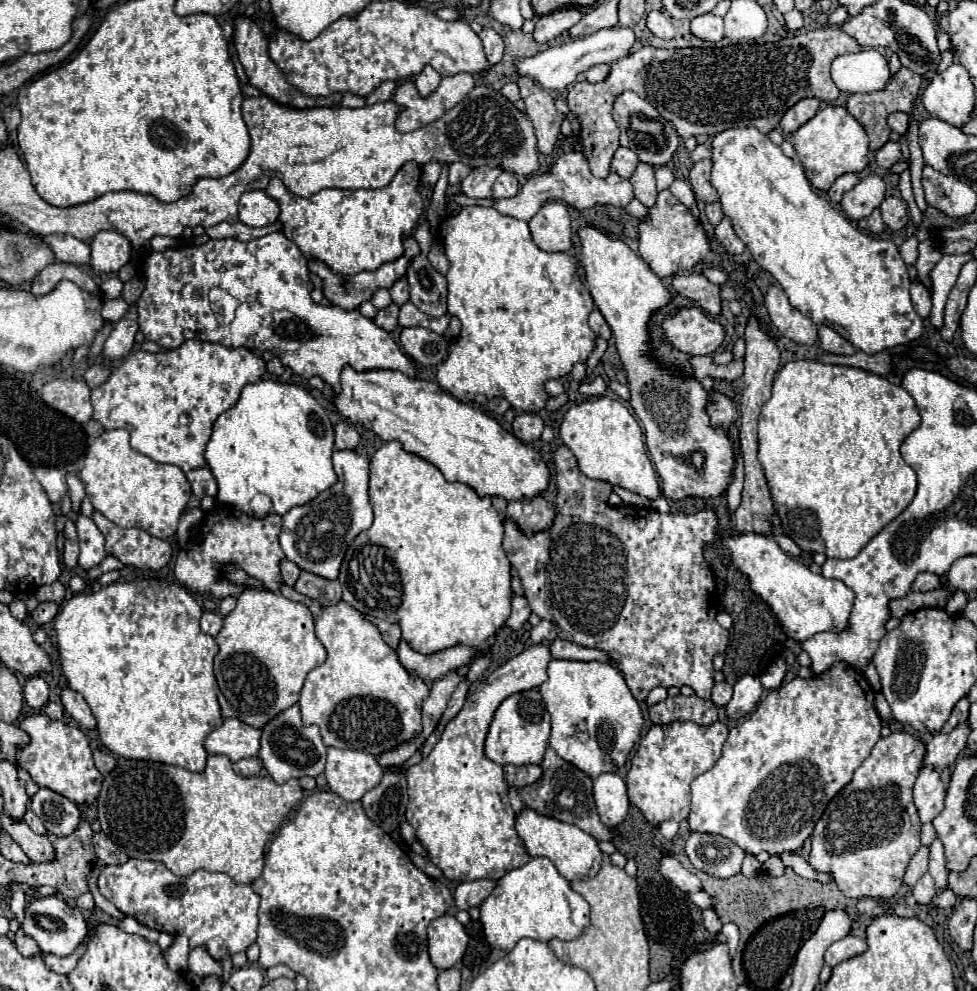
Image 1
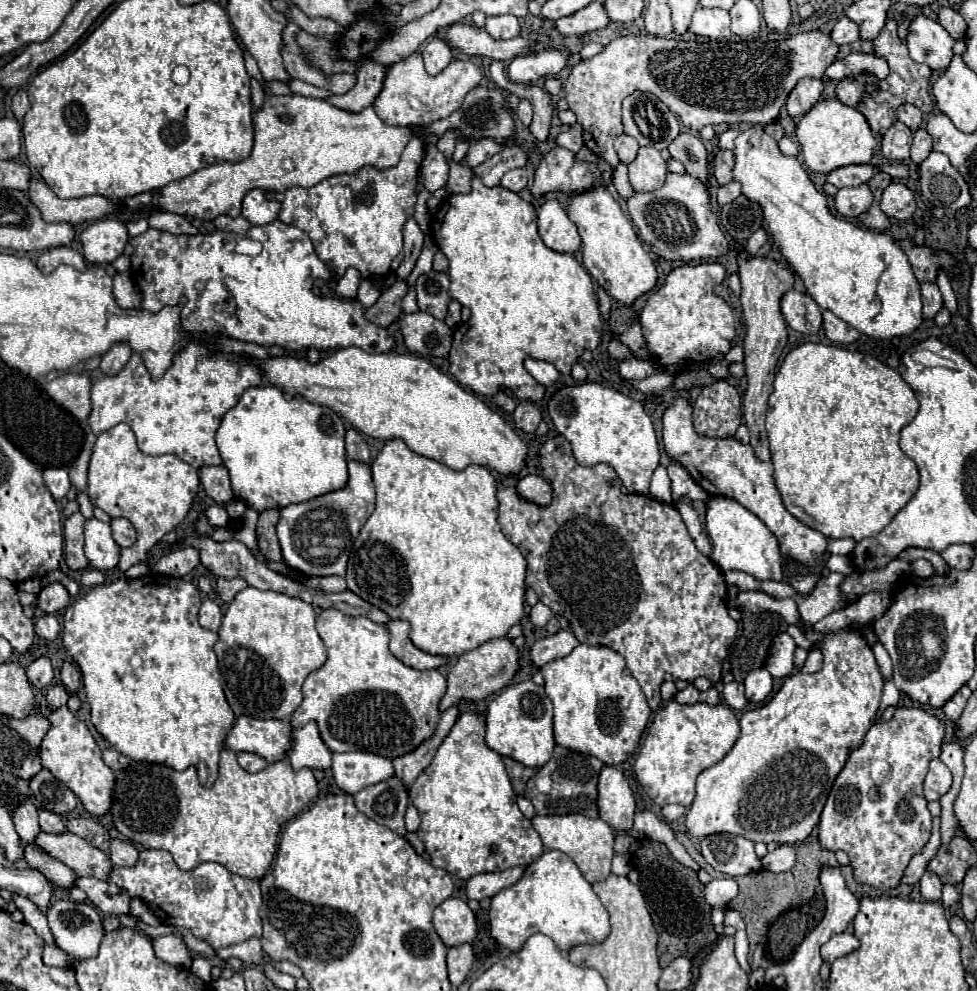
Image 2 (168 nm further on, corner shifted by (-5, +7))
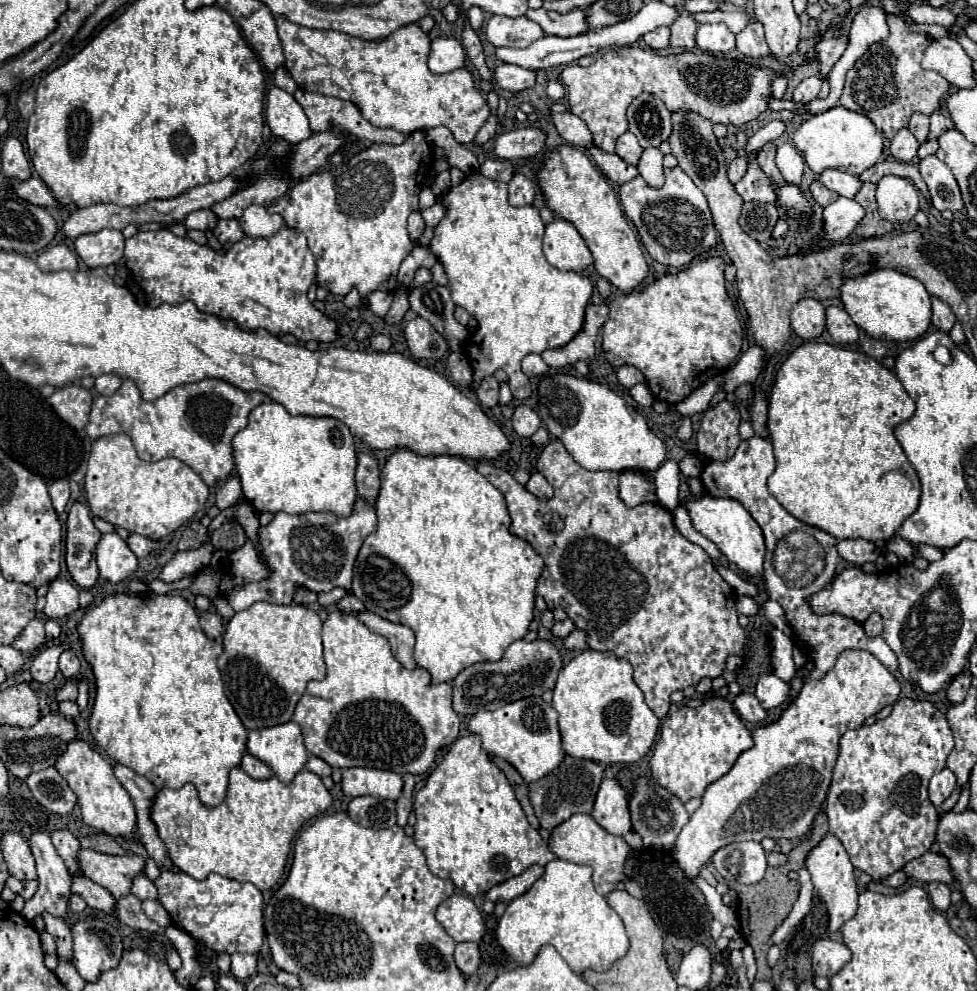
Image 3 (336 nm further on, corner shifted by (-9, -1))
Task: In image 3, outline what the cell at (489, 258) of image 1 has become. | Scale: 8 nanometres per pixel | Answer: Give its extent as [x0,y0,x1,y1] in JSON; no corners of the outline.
[430,173,594,399]

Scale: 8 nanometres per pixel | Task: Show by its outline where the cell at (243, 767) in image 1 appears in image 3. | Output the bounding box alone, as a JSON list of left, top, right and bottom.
[240,753,272,779]

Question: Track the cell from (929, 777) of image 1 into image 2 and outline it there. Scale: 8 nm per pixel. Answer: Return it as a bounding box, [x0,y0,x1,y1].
[924,759,952,801]

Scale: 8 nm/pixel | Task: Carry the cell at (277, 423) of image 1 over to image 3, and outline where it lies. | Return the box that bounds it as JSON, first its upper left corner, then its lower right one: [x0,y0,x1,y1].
[232,401,358,517]

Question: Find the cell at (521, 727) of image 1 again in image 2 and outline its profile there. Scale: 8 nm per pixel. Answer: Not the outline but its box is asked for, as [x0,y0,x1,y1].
[486,681,554,767]

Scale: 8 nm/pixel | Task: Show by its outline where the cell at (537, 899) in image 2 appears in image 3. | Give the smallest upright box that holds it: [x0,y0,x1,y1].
[496,859,628,975]

